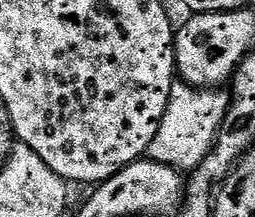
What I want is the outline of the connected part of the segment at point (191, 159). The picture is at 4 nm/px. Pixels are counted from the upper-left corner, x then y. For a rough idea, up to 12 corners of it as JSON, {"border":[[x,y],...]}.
{"border":[[224,91],[173,92],[147,160],[199,168],[230,108]]}

